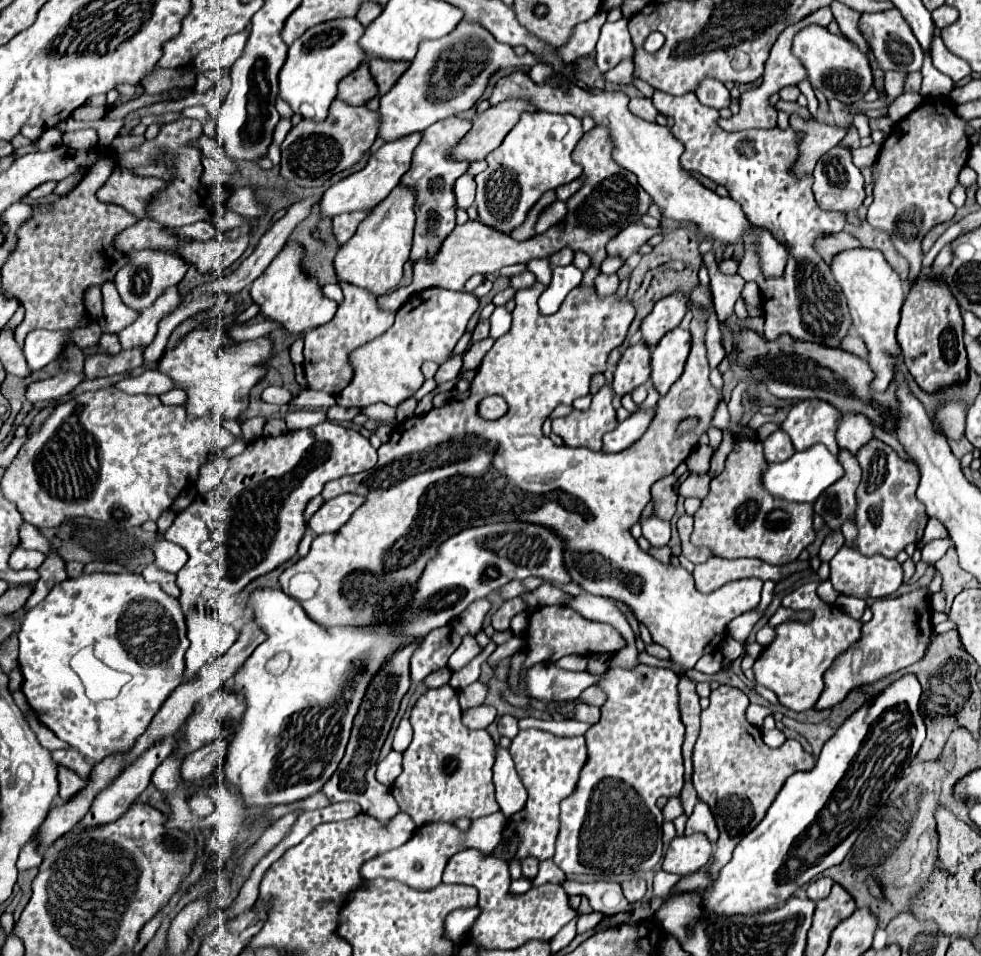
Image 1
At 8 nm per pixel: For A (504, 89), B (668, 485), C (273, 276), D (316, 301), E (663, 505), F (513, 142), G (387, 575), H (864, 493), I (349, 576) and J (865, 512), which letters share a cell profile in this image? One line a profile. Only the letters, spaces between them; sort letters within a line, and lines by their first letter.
A
B E
C D
F
G I
H J

